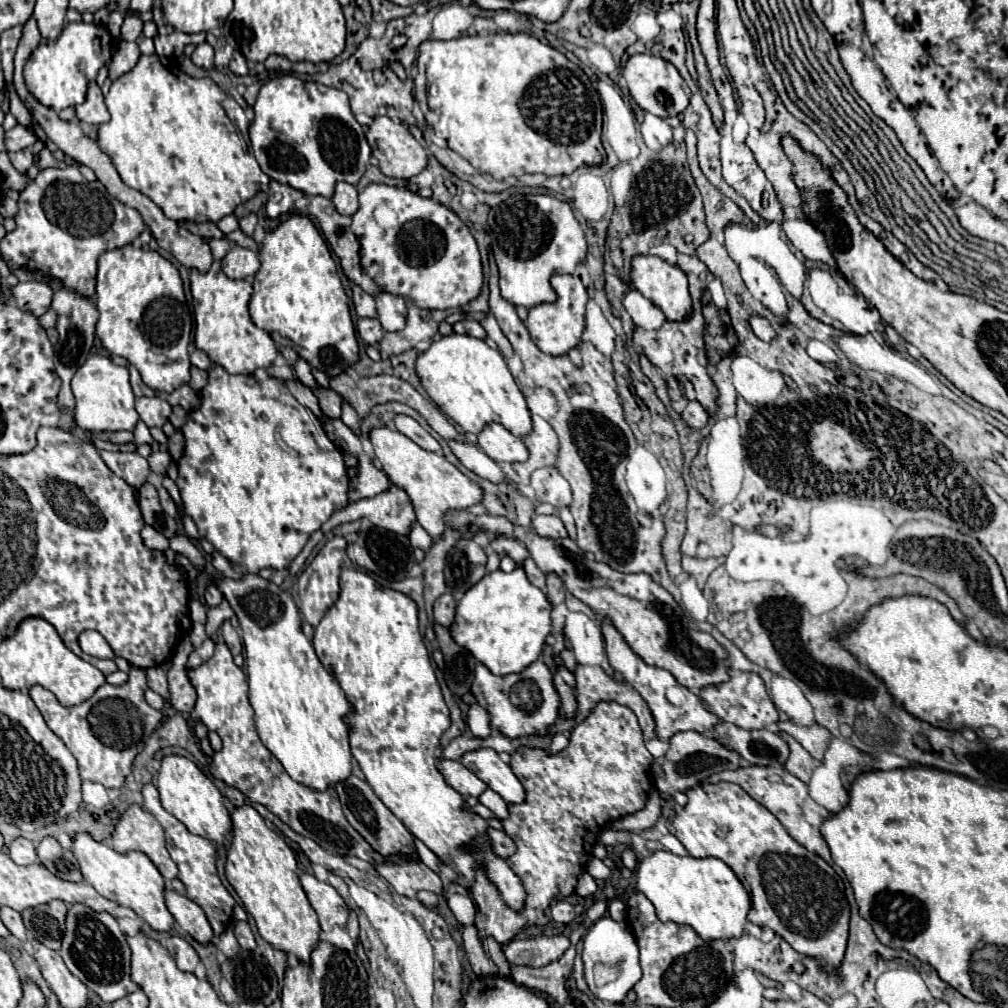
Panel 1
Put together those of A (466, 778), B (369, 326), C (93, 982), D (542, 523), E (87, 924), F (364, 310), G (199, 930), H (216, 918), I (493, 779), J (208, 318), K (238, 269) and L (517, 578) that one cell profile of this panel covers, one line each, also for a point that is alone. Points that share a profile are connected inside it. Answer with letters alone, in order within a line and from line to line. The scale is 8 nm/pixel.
A
B
C E
D
F
G
H
I
J
K
L

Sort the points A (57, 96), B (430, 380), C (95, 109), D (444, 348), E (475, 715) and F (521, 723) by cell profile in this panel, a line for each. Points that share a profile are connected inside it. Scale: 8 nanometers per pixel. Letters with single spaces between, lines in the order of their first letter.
A
B D
C
E
F

